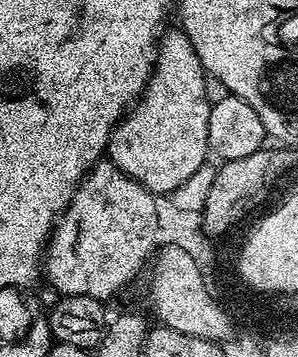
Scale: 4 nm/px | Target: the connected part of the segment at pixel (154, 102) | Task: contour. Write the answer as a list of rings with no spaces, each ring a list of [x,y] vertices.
[[[182,29],[164,30],[146,89],[120,119],[107,143],[109,162],[156,197],[170,196],[208,162],[211,103],[205,97],[207,76],[197,49]]]

